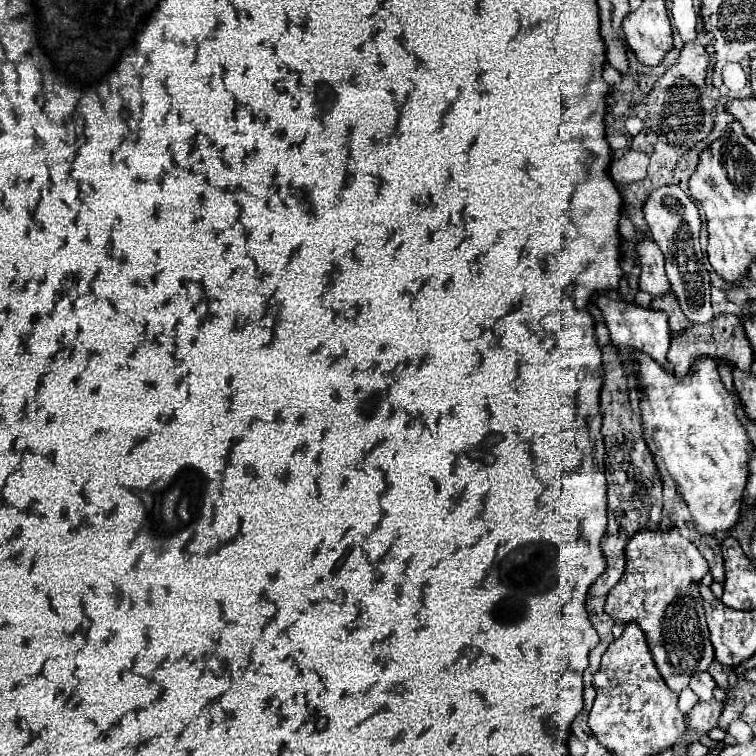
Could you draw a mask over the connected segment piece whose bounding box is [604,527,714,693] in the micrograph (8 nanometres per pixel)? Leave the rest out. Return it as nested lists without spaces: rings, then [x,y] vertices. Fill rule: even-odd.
[[[656,529],[656,531],[640,531],[632,541],[626,545],[626,571],[624,577],[618,581],[616,589],[608,593],[606,597],[606,613],[614,619],[620,619],[622,623],[638,623],[638,627],[646,635],[648,649],[652,653],[652,659],[666,681],[666,685],[680,693],[688,687],[690,677],[700,671],[708,671],[708,667],[714,661],[714,647],[710,643],[710,631],[704,617],[702,597],[698,591],[698,585],[702,577],[708,573],[708,563],[702,557],[702,553],[684,537],[680,537],[678,529]]]

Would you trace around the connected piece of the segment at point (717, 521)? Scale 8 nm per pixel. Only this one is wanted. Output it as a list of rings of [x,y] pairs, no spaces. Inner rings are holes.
[[[636,353],[636,361],[640,367],[640,381],[644,385],[644,389],[638,391],[638,403],[644,423],[644,439],[648,441],[660,467],[668,475],[672,475],[676,487],[680,489],[680,495],[684,497],[690,513],[694,515],[696,529],[702,535],[716,535],[720,531],[728,531],[740,519],[744,489],[750,473],[748,459],[754,447],[742,421],[736,417],[736,403],[732,395],[726,391],[726,387],[720,381],[716,361],[712,359],[696,361],[696,369],[692,369],[692,373],[684,377],[684,381],[676,381],[672,373],[662,369],[650,357],[644,357],[644,353]]]

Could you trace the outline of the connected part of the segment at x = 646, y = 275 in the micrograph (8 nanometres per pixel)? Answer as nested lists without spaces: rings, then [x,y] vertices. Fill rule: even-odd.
[[[644,239],[642,243],[636,245],[636,251],[642,267],[640,289],[654,297],[666,295],[670,289],[670,283],[664,271],[664,255],[660,253],[658,245],[652,239]]]

